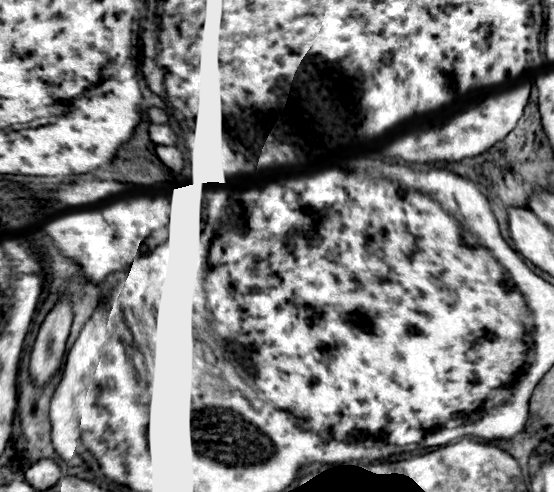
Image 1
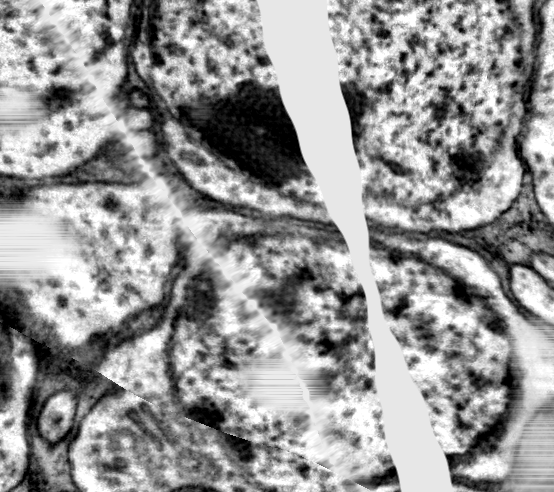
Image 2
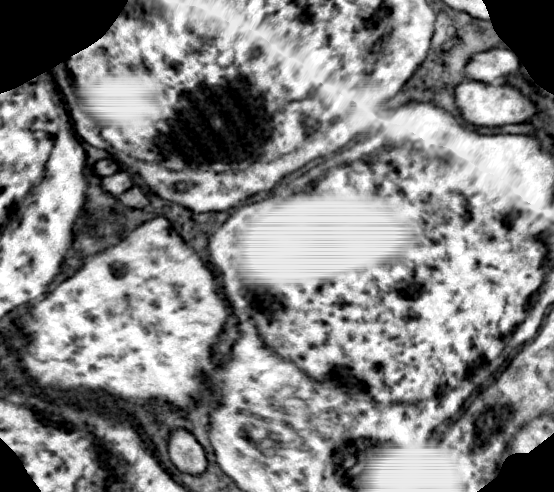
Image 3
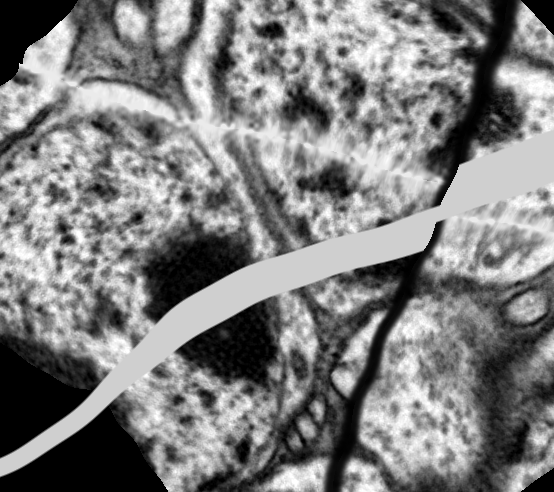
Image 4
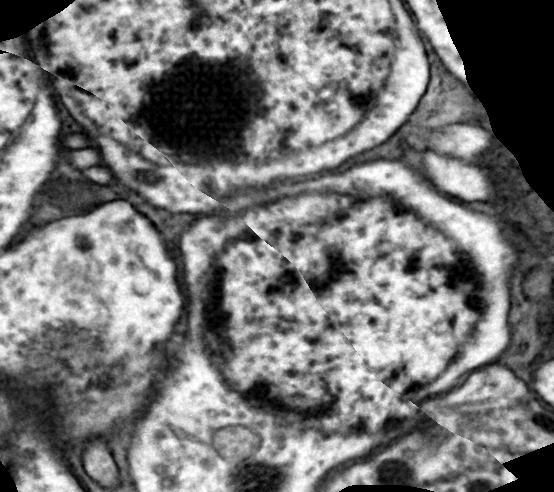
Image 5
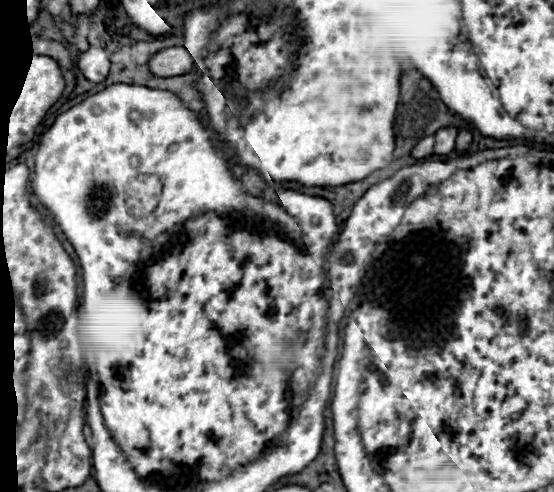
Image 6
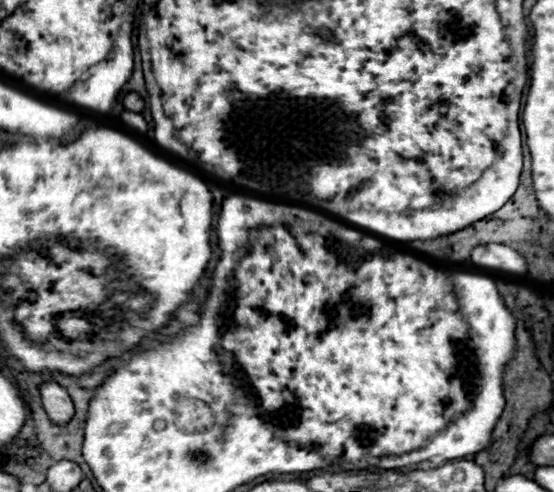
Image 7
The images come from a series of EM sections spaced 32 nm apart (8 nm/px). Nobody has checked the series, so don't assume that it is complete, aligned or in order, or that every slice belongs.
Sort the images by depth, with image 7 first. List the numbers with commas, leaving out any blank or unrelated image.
7, 6, 5, 4, 3, 2, 1

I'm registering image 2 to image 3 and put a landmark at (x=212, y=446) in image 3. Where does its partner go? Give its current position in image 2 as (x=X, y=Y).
(x=79, y=431)

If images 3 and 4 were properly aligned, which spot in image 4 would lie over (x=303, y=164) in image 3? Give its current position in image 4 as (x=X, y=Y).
(x=252, y=203)

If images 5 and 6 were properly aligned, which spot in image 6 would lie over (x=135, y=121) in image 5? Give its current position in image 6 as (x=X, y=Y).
(x=435, y=217)

